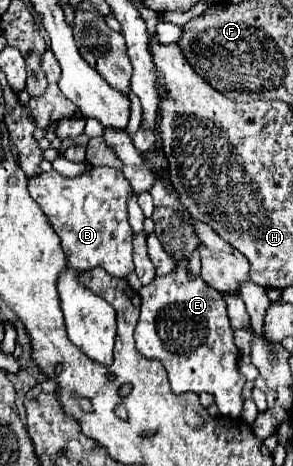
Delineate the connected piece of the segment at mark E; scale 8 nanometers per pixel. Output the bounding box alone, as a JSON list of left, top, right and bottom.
[135,257,245,419]

